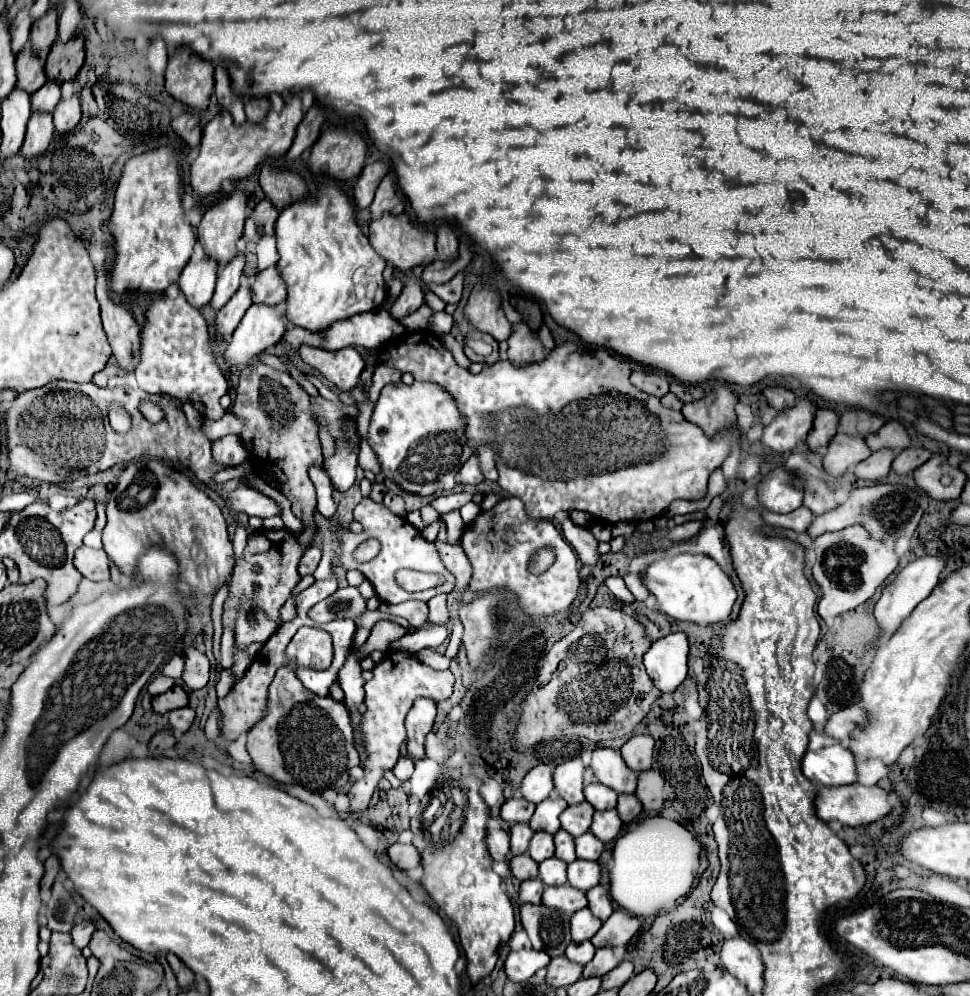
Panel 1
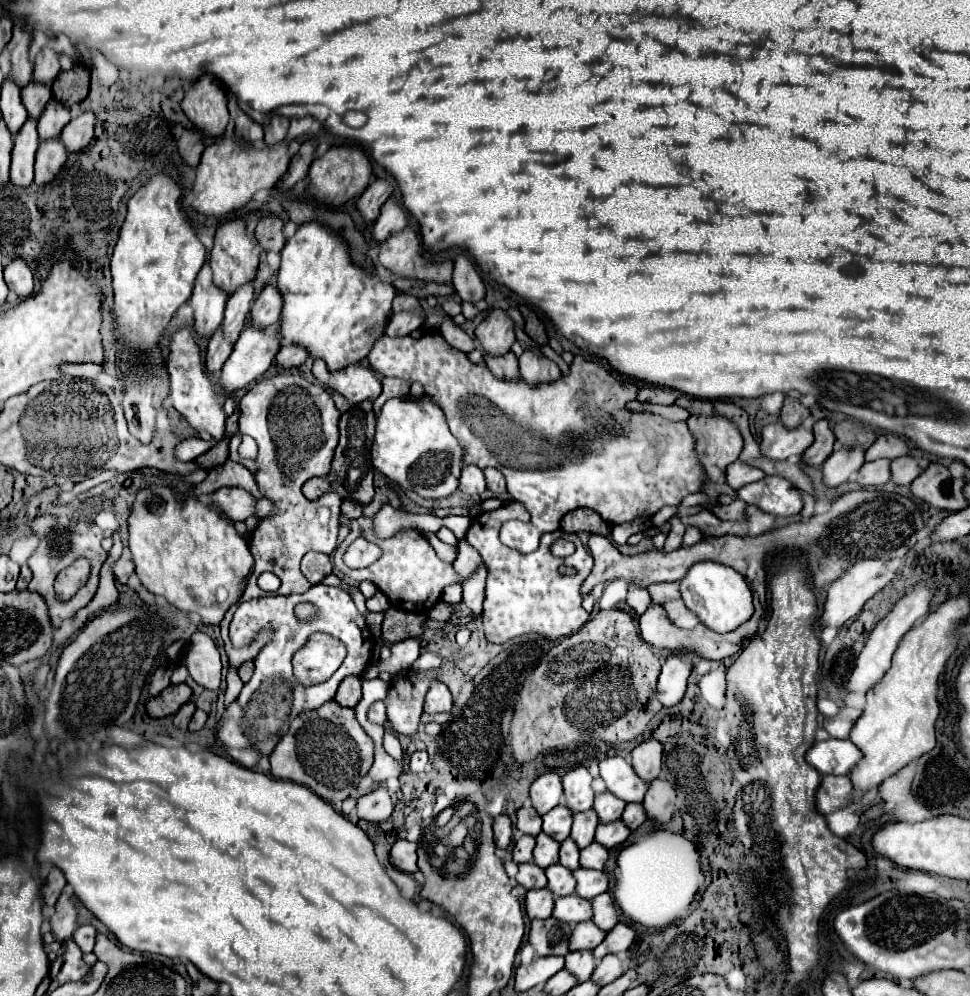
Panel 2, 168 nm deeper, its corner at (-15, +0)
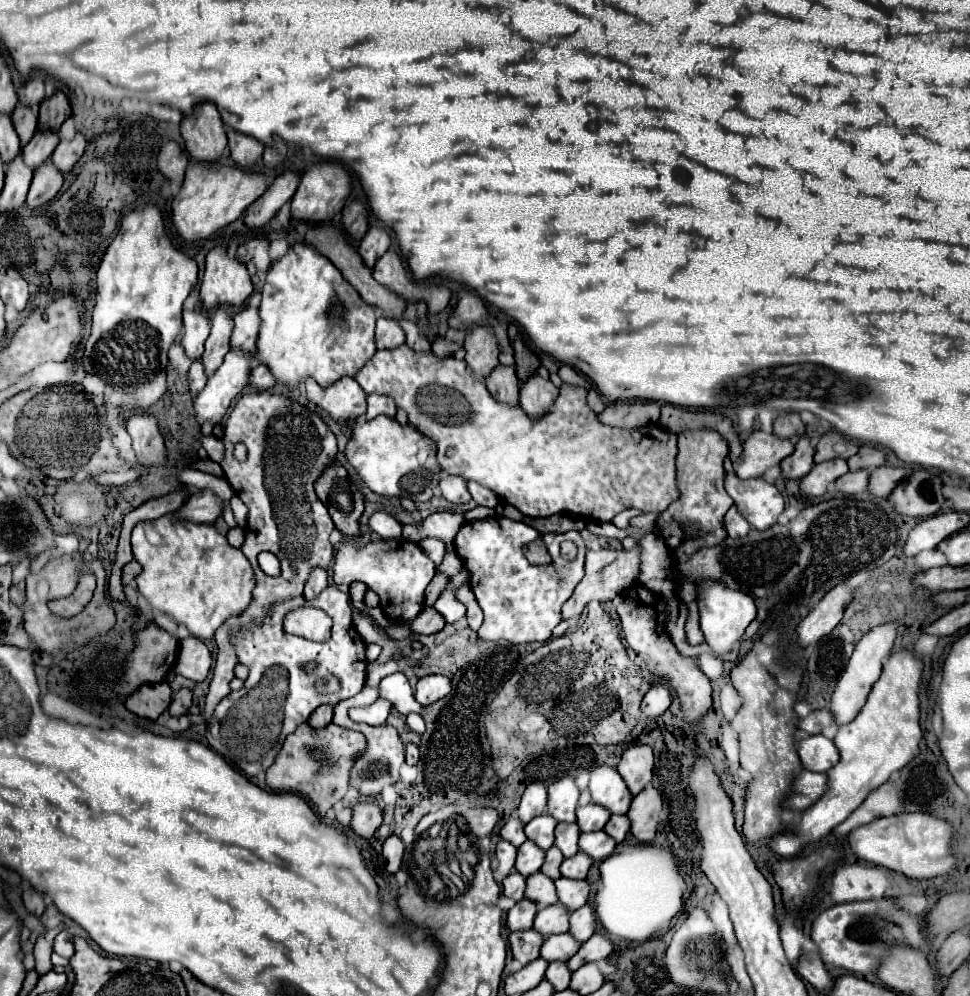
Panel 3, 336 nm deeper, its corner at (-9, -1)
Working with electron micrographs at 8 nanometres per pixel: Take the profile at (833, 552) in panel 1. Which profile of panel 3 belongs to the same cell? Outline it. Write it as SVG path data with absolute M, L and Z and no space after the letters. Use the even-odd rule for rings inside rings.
M838 584L832 588L820 604L796 626L798 634L798 646L806 648L814 642L818 642L822 636L828 636L832 628L842 620L844 608L852 600L852 590L848 590L844 584Z

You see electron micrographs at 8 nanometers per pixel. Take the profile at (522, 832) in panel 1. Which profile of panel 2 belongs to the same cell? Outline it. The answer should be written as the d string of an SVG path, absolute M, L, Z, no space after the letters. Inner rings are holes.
M522 835L516 845L514 845L514 863L526 863L526 861L532 861L532 849L536 847L536 837L528 837L528 835Z

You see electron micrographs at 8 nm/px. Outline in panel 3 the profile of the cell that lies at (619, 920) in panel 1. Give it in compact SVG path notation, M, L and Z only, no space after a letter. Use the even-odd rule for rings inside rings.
M594 934L594 936L590 936L588 942L584 942L580 946L580 950L574 954L574 958L570 958L566 962L566 966L570 966L570 972L574 972L588 962L598 962L598 960L608 958L612 954L612 950L614 950L614 946L608 938L604 938L602 934Z

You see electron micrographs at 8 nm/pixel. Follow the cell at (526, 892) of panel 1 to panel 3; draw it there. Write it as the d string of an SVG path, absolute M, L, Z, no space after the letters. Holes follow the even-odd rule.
M520 900L512 910L508 910L506 914L506 928L510 932L518 932L518 930L530 930L532 922L536 916L536 906L530 900Z

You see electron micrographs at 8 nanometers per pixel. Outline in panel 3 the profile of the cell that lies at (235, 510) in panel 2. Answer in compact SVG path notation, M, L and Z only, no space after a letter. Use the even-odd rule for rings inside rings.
M210 490L194 492L184 506L174 514L174 518L186 518L186 522L212 524L222 514L224 502Z

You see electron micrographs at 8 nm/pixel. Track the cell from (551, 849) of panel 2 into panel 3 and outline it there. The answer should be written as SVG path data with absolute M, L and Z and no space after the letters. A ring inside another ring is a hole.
M526 840L520 848L518 848L518 856L516 856L516 864L514 864L514 870L518 874L522 874L524 878L528 878L530 874L538 872L540 866L544 864L544 852L534 846L534 842Z

